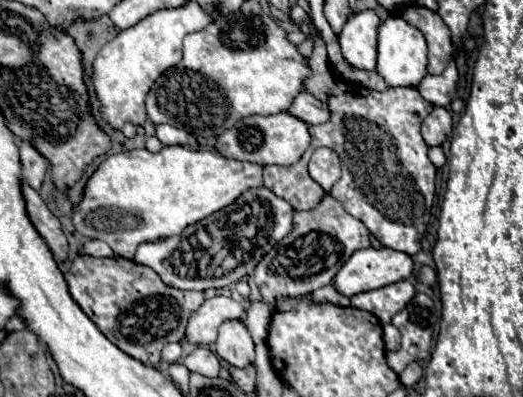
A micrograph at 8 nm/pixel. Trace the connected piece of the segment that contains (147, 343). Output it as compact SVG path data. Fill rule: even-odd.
M76 257L66 275L66 283L72 299L96 327L126 355L150 367L160 363L160 353L166 343L182 341L190 313L204 301L202 291L172 289L150 267L122 257Z

